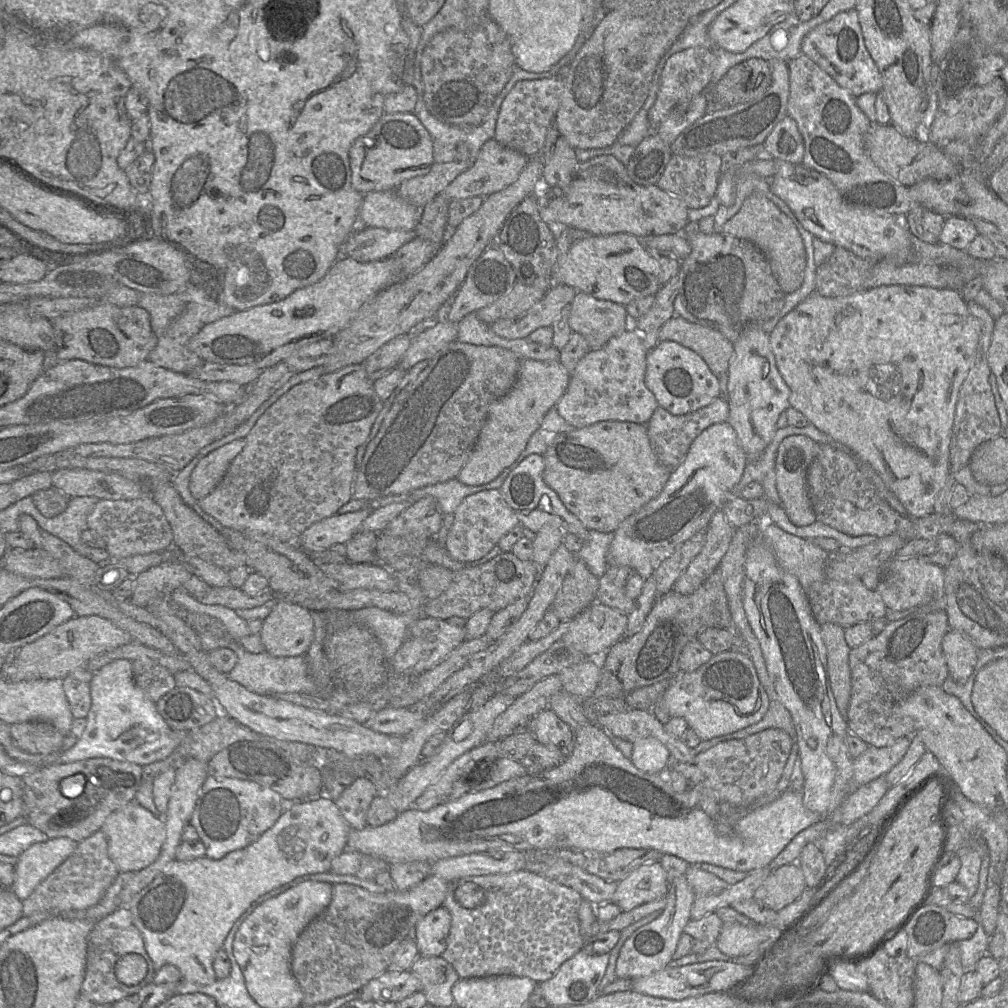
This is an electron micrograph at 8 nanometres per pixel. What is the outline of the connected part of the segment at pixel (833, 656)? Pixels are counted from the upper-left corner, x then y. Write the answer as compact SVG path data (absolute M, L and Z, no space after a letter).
M825 623L820 625L820 631L826 647L829 685L840 714L846 720L851 694L851 649L845 641L844 628L841 626Z

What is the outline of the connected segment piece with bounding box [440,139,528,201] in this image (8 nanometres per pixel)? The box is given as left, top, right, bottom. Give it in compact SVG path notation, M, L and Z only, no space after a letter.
M490 139L480 149L474 165L459 174L440 194L449 201L489 196L514 183L527 163L528 157L524 154L501 145L495 139Z

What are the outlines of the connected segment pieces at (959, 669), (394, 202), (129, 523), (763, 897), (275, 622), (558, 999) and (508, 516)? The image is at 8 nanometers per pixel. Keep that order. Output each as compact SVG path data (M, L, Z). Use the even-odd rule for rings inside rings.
M950 629L942 640L942 651L949 676L964 684L976 666L978 648L967 636Z
M396 190L371 191L363 194L359 223L388 230L415 230L423 208L401 198Z
M150 497L132 500L99 499L87 519L88 529L96 531L105 540L105 550L113 560L133 555L166 550L173 546L173 534L163 509Z
M797 862L791 863L771 870L753 898L762 906L778 912L797 900L805 887L802 869Z
M277 600L259 632L264 651L274 657L302 656L314 640L314 622L309 610Z
M584 949L565 961L548 980L539 983L547 1007L585 1004L596 996L609 953L594 955Z
M500 489L485 490L466 497L454 512L445 548L452 559L473 562L488 554L511 529L520 525L515 512L507 505Z

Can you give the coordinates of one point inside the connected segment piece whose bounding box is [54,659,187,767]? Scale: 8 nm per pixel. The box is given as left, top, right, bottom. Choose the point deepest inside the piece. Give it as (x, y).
(123, 723)

